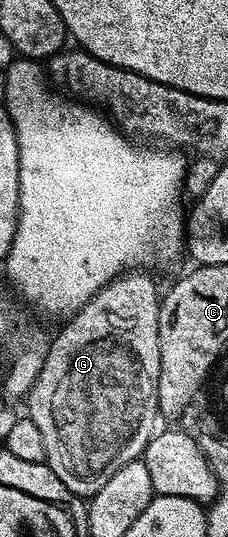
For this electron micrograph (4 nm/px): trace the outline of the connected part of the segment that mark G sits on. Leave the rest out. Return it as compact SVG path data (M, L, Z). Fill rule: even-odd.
M125 271L119 277L114 278L110 284L99 289L89 301L84 304L77 313L63 322L60 334L47 346L42 369L38 371L38 377L34 379L32 390L29 391L26 404L26 415L38 427L46 447L46 463L66 487L81 499L91 499L100 488L110 480L110 475L118 471L118 467L126 467L126 463L137 460L143 454L148 440L157 432L156 419L160 408L158 395L158 381L160 375L160 352L158 351L158 311L160 310L160 297L156 293L156 285L144 274L144 271Z

